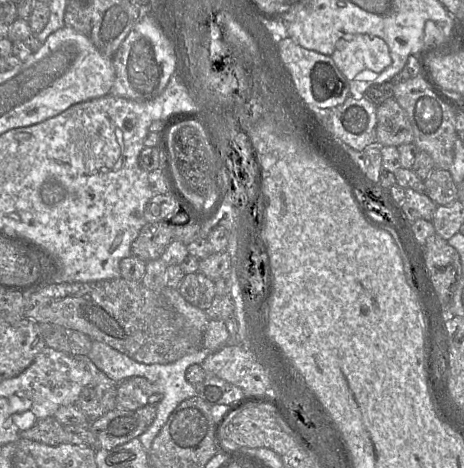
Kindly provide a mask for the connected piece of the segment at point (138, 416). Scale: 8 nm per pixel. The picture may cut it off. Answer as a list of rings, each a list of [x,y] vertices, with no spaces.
[[[147,404],[135,410],[114,408],[90,423],[95,434],[95,449],[110,450],[138,438],[152,424],[157,404]]]

